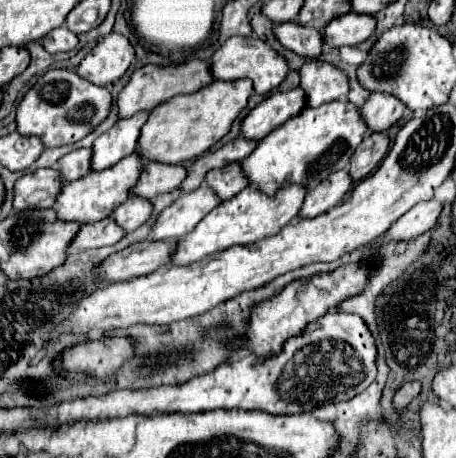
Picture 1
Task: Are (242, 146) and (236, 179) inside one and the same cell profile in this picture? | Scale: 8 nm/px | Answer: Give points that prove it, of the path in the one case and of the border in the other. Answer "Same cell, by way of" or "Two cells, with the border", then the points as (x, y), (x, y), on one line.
Two cells, with the border (205, 183), (208, 172), (224, 168), (224, 166), (235, 161), (241, 161)

